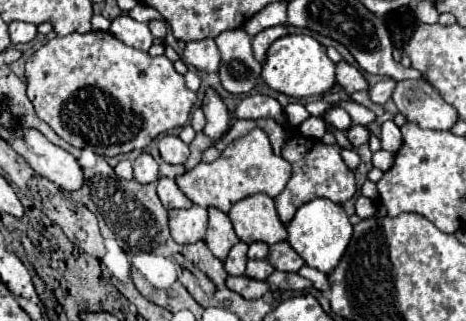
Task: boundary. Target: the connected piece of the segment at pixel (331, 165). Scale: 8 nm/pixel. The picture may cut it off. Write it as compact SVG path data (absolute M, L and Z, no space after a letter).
M295 133L283 147L283 157L293 165L293 177L285 185L283 193L275 197L277 213L283 223L289 223L293 219L293 213L305 203L313 201L317 197L327 197L335 203L343 203L355 195L355 175L345 165L339 153L339 145L325 145L319 139L305 139L299 133Z

